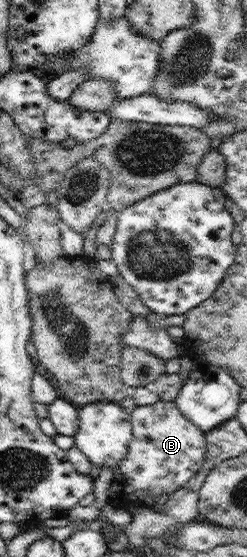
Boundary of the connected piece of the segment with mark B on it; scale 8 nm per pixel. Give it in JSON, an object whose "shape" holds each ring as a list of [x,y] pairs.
{"shape":[[[162,401],[154,405],[136,406],[131,413],[132,439],[129,442],[127,458],[113,468],[113,481],[109,487],[108,499],[115,507],[121,507],[133,513],[135,507],[141,507],[137,499],[150,493],[151,495],[160,496],[165,493],[173,493],[182,488],[191,478],[194,478],[203,463],[205,463],[205,434],[189,422],[185,415],[177,408],[176,402]]]}

